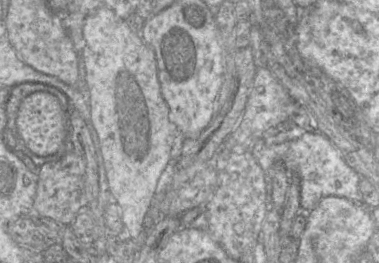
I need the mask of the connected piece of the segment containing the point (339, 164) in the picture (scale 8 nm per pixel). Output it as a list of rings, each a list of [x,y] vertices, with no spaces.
[[[305,131],[304,133],[302,133],[299,137],[285,141],[283,143],[279,143],[279,144],[272,144],[272,145],[268,145],[265,144],[263,142],[262,139],[259,139],[255,145],[252,147],[251,149],[251,153],[253,154],[253,156],[255,157],[255,159],[257,160],[257,162],[259,163],[259,165],[261,166],[261,168],[264,171],[265,174],[265,181],[266,181],[266,186],[267,186],[267,200],[268,200],[268,205],[270,207],[270,204],[272,202],[272,182],[271,182],[271,178],[269,176],[269,169],[271,169],[273,167],[273,165],[276,162],[282,162],[284,164],[284,167],[286,168],[287,171],[287,182],[288,182],[288,173],[294,173],[296,174],[296,176],[299,179],[299,183],[300,183],[300,206],[301,206],[301,212],[305,212],[308,213],[311,210],[313,210],[317,204],[320,202],[320,200],[326,196],[339,196],[339,197],[345,197],[355,203],[363,203],[363,197],[362,194],[359,190],[359,181],[361,179],[361,176],[352,168],[350,167],[346,161],[344,160],[341,152],[337,149],[337,147],[335,147],[335,145],[322,133],[315,131]]]

